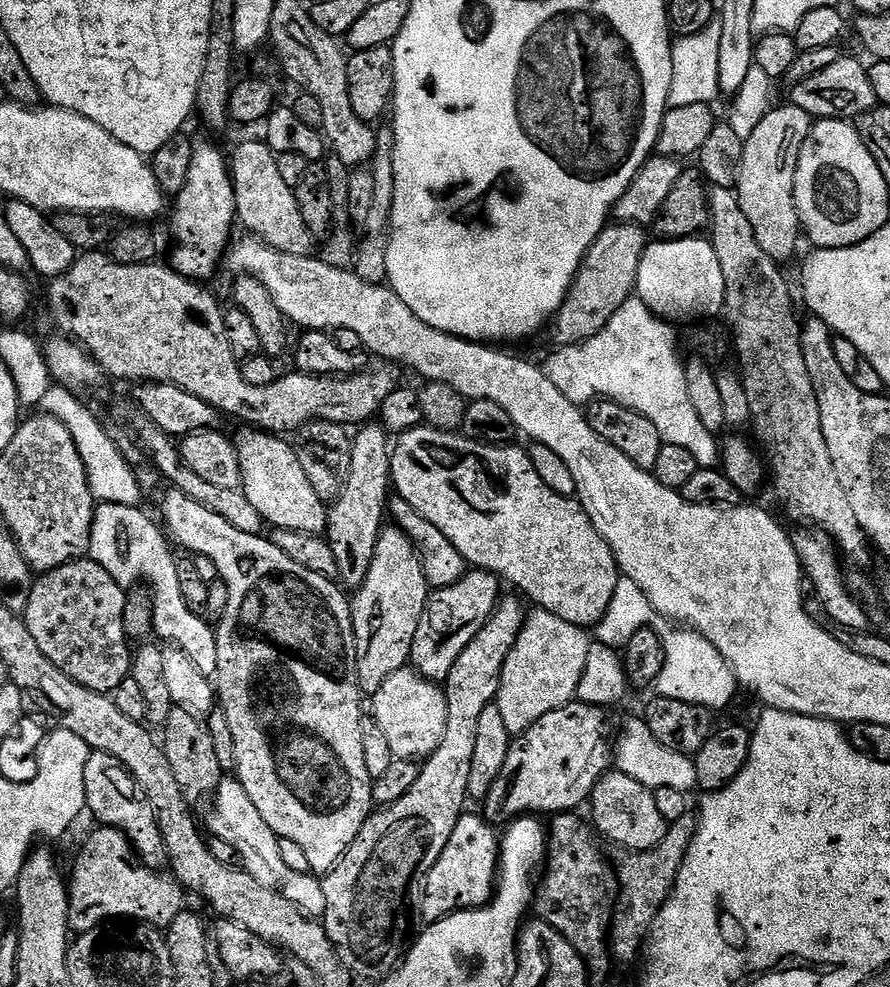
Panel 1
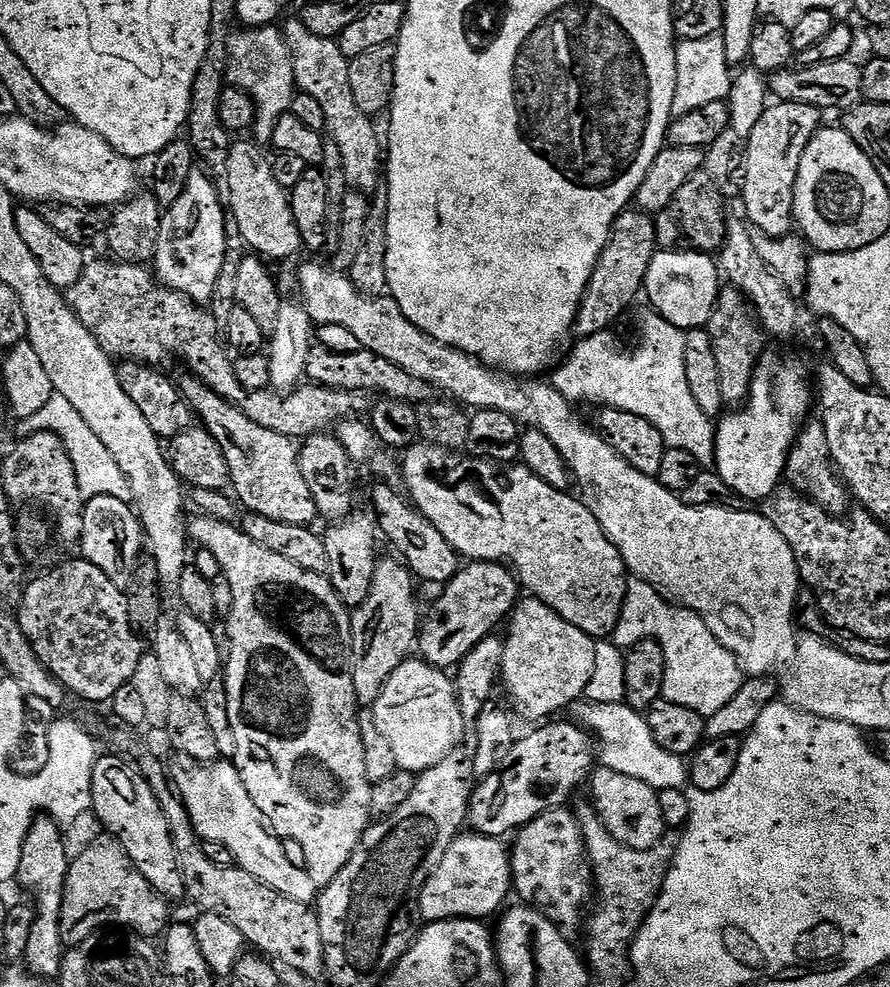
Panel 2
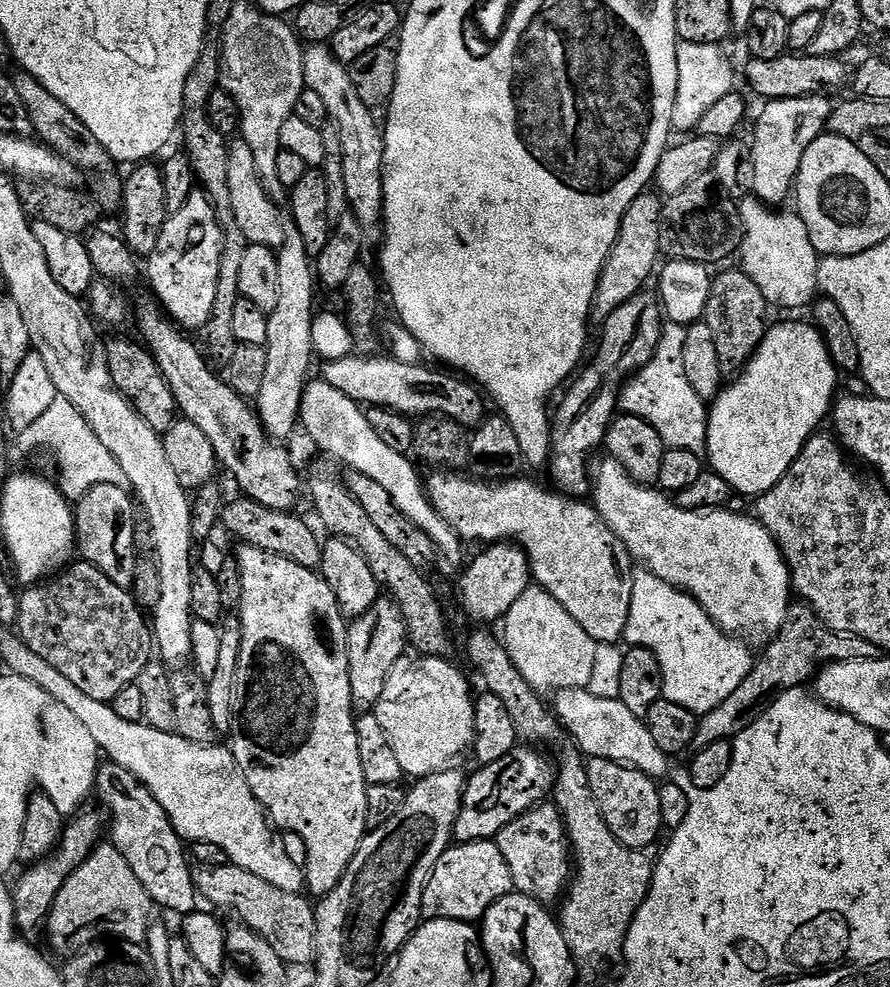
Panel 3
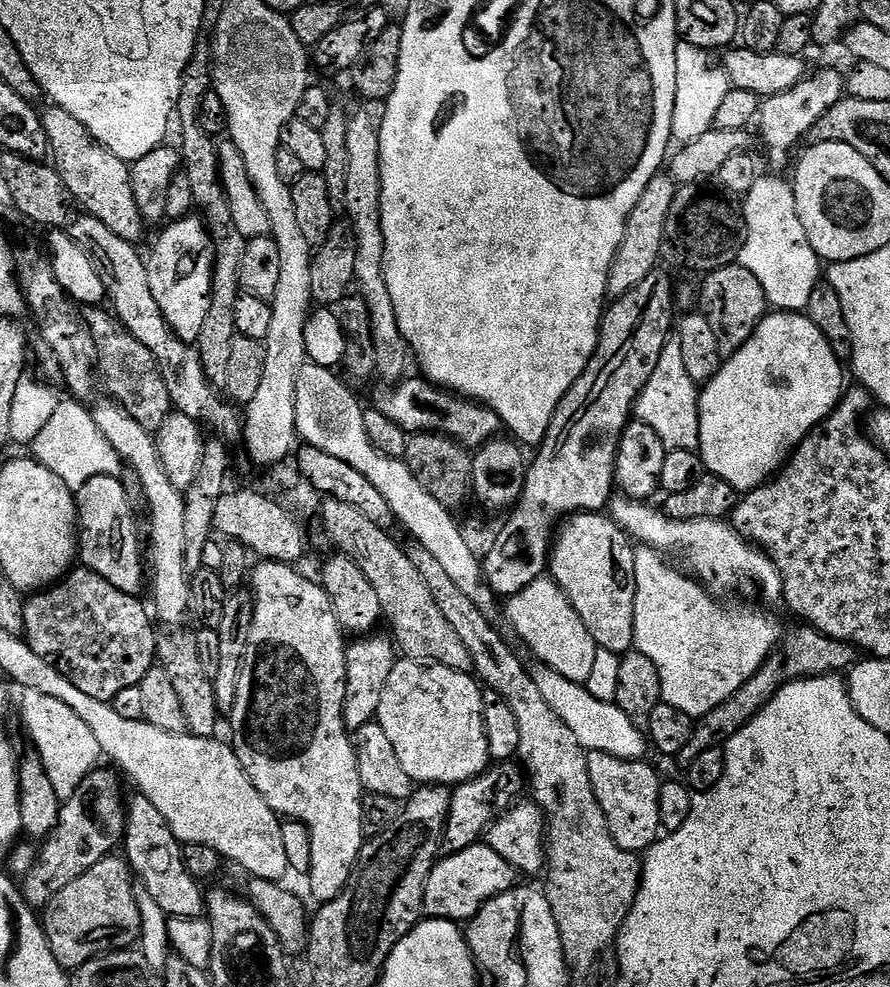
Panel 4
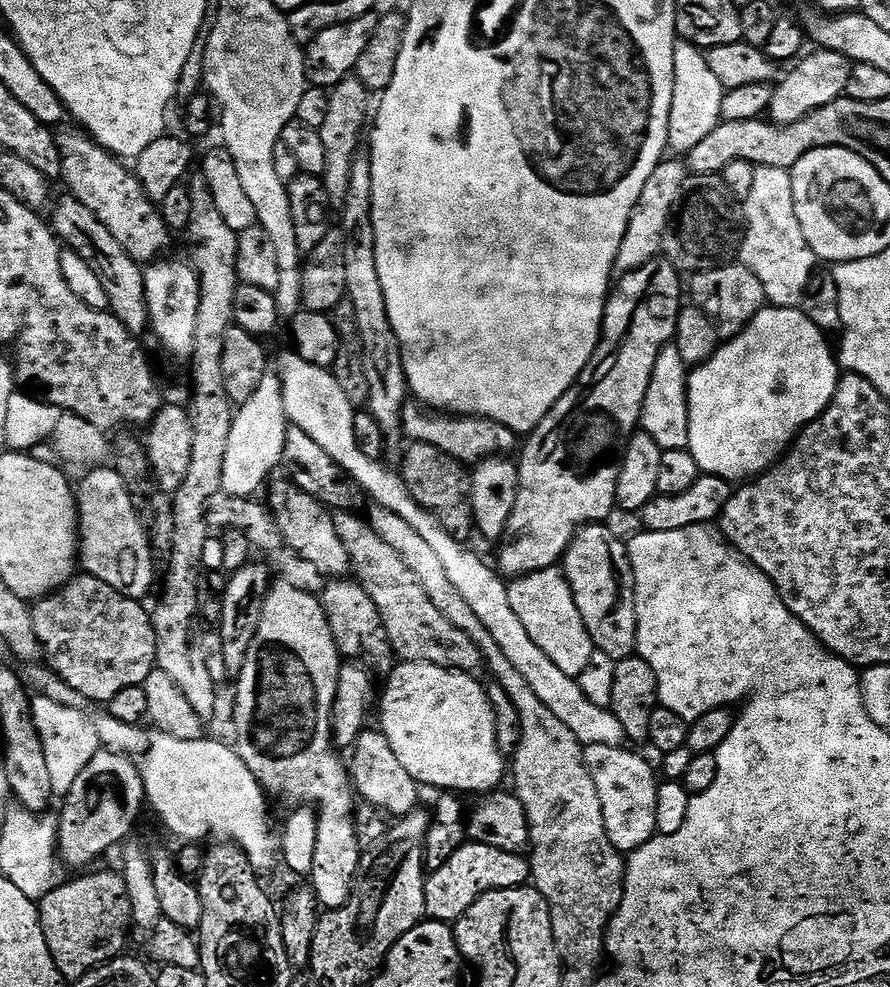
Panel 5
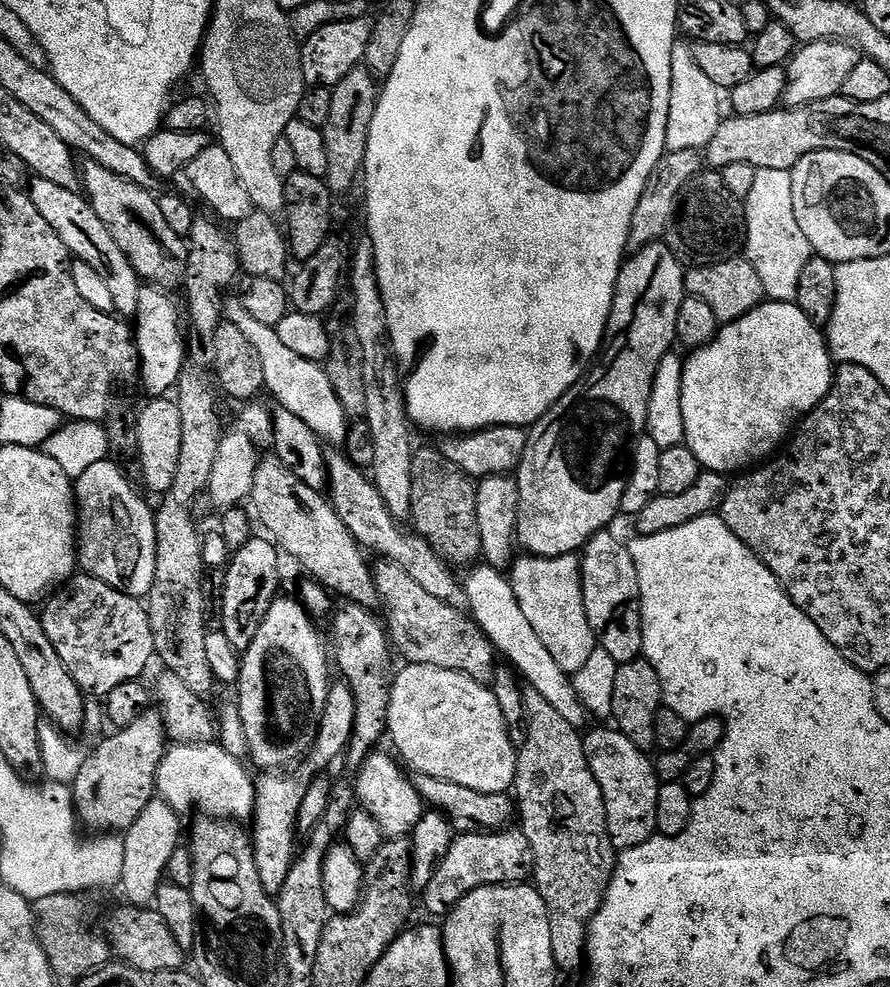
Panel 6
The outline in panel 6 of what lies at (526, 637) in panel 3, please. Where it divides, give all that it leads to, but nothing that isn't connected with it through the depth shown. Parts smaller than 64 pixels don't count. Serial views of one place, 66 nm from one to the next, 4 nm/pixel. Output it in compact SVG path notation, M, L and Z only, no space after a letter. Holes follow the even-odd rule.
M521 555L510 569L514 598L522 606L522 614L534 626L534 634L542 638L542 646L550 650L554 662L569 674L582 670L598 647L596 635L586 618L582 594L579 555L529 556Z

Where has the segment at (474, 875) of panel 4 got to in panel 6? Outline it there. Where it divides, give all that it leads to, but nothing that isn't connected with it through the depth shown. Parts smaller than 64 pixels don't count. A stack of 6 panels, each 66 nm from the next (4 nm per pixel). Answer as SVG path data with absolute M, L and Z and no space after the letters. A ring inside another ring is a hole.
M505 830L502 832L470 832L460 834L453 839L446 858L442 858L442 866L438 866L438 874L430 878L430 886L422 889L424 896L424 908L432 916L443 918L450 909L456 905L466 894L470 894L479 888L485 888L487 884L523 884L535 873L534 850L530 850L530 842L525 838L523 831Z

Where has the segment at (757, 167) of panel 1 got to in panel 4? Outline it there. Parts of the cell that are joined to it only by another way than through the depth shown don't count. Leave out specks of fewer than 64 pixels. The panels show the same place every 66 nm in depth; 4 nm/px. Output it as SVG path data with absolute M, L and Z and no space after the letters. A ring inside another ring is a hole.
M824 68L821 72L805 75L798 86L786 90L782 94L767 97L761 103L758 125L760 136L764 139L764 148L768 151L768 160L776 168L784 168L788 164L788 151L799 142L803 136L807 137L812 131L814 122L830 110L838 101L846 96L846 76L836 68Z

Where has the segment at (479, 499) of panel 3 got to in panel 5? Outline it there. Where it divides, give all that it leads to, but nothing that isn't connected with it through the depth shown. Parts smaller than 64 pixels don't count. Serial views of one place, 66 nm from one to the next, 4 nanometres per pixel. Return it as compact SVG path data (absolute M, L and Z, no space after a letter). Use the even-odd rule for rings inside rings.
M603 523L590 524L576 533L568 553L562 561L564 577L570 582L574 600L578 602L578 614L582 614L582 622L586 622L586 630L590 630L590 638L595 650L604 651L614 661L625 660L637 655L636 639L638 638L638 610L636 609L636 583L634 570L628 557L628 545L619 540Z

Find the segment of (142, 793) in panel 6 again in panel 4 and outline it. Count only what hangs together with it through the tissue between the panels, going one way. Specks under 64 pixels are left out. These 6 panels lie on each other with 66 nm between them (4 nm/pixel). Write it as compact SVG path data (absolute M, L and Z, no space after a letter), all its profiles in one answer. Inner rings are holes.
M97 767L86 778L82 778L78 790L74 790L74 794L70 794L70 798L61 803L60 817L54 826L52 835L43 841L44 849L39 849L35 864L22 876L22 895L29 908L33 910L47 908L48 903L54 898L54 894L58 894L58 890L62 890L62 886L70 886L70 882L74 882L74 878L82 878L82 874L86 874L86 870L90 870L90 866L98 866L98 862L113 855L123 841L126 796L120 793L121 777L111 767L108 767L109 769L104 767Z

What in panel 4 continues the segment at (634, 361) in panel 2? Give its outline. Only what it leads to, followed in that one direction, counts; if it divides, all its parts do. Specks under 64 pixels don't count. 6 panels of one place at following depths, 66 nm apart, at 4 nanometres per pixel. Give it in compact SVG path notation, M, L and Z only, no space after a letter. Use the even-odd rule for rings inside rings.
M675 336L671 337L663 346L654 374L636 401L635 417L657 431L668 451L697 451L700 445L699 393L683 363L682 344Z

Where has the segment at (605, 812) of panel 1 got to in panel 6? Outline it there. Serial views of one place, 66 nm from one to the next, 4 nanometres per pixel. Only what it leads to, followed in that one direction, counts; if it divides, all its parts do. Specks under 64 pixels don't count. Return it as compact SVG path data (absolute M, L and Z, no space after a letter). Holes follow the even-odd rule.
M615 727L596 728L584 736L584 749L590 770L602 790L606 806L608 833L612 846L617 850L642 846L642 842L657 835L656 815L658 814L658 794L662 783L656 774L653 761L626 738Z

